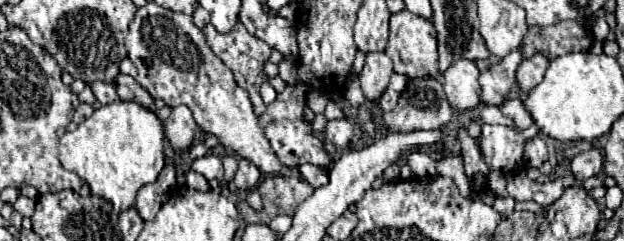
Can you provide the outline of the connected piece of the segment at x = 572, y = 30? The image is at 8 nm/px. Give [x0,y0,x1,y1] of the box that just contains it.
[522,17,594,61]

